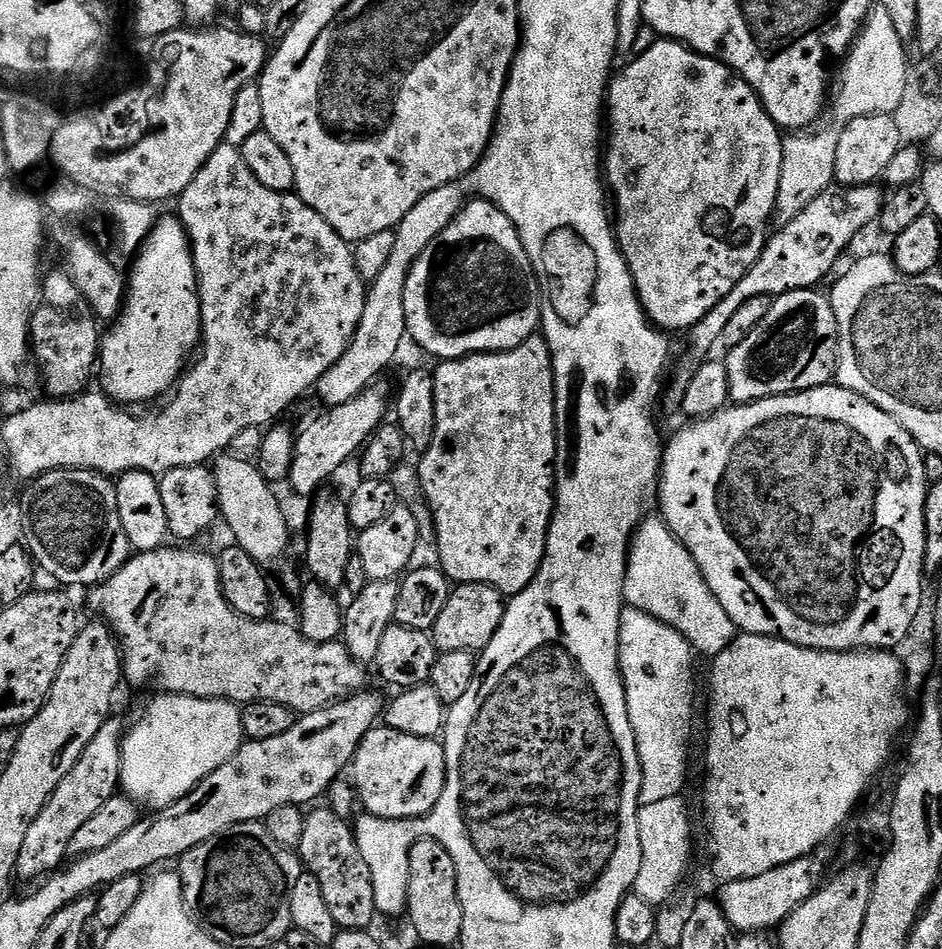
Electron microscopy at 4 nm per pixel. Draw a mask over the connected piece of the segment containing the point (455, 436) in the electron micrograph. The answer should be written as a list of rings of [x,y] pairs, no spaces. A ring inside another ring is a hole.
[[[537,334],[526,338],[526,342],[522,342],[522,346],[518,346],[509,352],[477,352],[474,356],[464,356],[461,360],[446,360],[435,365],[433,375],[433,392],[434,392],[434,410],[436,411],[436,425],[434,426],[433,441],[430,446],[423,449],[420,460],[420,488],[424,491],[424,496],[428,499],[428,508],[432,511],[432,520],[436,523],[436,552],[440,555],[438,567],[445,573],[449,581],[456,584],[489,584],[494,586],[498,591],[503,592],[505,597],[511,598],[516,596],[522,590],[526,590],[526,586],[530,586],[530,582],[538,574],[540,563],[544,557],[546,550],[546,538],[548,537],[548,527],[552,521],[552,505],[554,503],[554,469],[556,466],[556,383],[554,382],[554,370],[552,369],[552,355],[548,349],[548,344],[544,341],[543,335]]]

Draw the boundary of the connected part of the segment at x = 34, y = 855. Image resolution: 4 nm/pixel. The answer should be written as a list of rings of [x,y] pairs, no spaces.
[[[109,718],[90,738],[90,746],[82,750],[82,758],[74,762],[70,774],[58,782],[58,790],[50,794],[46,806],[42,806],[42,814],[30,822],[30,830],[26,830],[26,838],[22,842],[22,851],[18,854],[15,875],[24,880],[39,881],[57,871],[69,859],[68,847],[70,838],[78,834],[81,826],[90,822],[90,817],[101,808],[110,798],[117,795],[120,788],[120,770],[122,768],[122,754],[120,745],[124,742],[126,724],[117,718]]]

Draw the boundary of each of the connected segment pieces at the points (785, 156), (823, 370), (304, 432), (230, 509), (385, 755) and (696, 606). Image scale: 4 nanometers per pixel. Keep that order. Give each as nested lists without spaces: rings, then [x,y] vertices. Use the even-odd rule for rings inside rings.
[[[824,128],[821,132],[817,130],[800,130],[795,134],[789,135],[784,141],[784,153],[782,154],[782,178],[778,186],[778,198],[776,199],[775,219],[781,225],[788,224],[818,194],[822,194],[826,189],[833,187],[836,179],[834,170],[834,158],[838,154],[838,138],[840,137],[840,128]]]
[[[799,288],[775,297],[762,322],[727,353],[728,391],[732,404],[749,404],[771,396],[791,396],[833,383],[840,327],[831,299],[820,290]]]
[[[377,382],[358,394],[350,402],[337,408],[324,410],[317,420],[312,420],[296,436],[294,458],[288,471],[287,483],[300,496],[315,497],[320,486],[327,482],[348,459],[355,457],[368,443],[369,436],[385,423],[390,412],[390,396],[384,382]]]
[[[235,454],[221,455],[215,461],[214,471],[220,516],[228,523],[228,528],[236,539],[233,541],[269,573],[282,571],[288,564],[284,557],[288,552],[288,520],[280,509],[279,498],[272,493],[273,485],[251,459]]]
[[[387,726],[371,728],[350,765],[350,780],[359,803],[364,803],[363,811],[384,820],[427,816],[442,794],[445,778],[444,746],[439,739],[418,738]]]
[[[659,514],[645,515],[632,536],[632,547],[628,550],[628,569],[624,579],[624,599],[627,607],[637,608],[678,630],[691,642],[693,649],[707,658],[714,658],[730,642],[736,639],[736,623],[722,610],[722,602],[714,598],[698,562],[678,542],[670,526]]]

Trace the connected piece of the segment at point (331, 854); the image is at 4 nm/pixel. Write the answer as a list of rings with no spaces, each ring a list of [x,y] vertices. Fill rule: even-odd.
[[[328,806],[313,807],[304,817],[304,829],[298,847],[298,855],[303,867],[322,886],[322,895],[326,897],[326,907],[334,918],[337,929],[358,932],[371,929],[372,919],[377,919],[374,902],[374,882],[370,878],[370,866],[362,859],[358,850],[353,825],[343,820]]]

